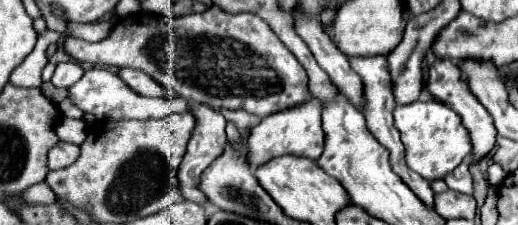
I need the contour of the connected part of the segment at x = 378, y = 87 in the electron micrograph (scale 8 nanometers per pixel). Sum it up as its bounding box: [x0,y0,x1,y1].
[350,57,434,205]

